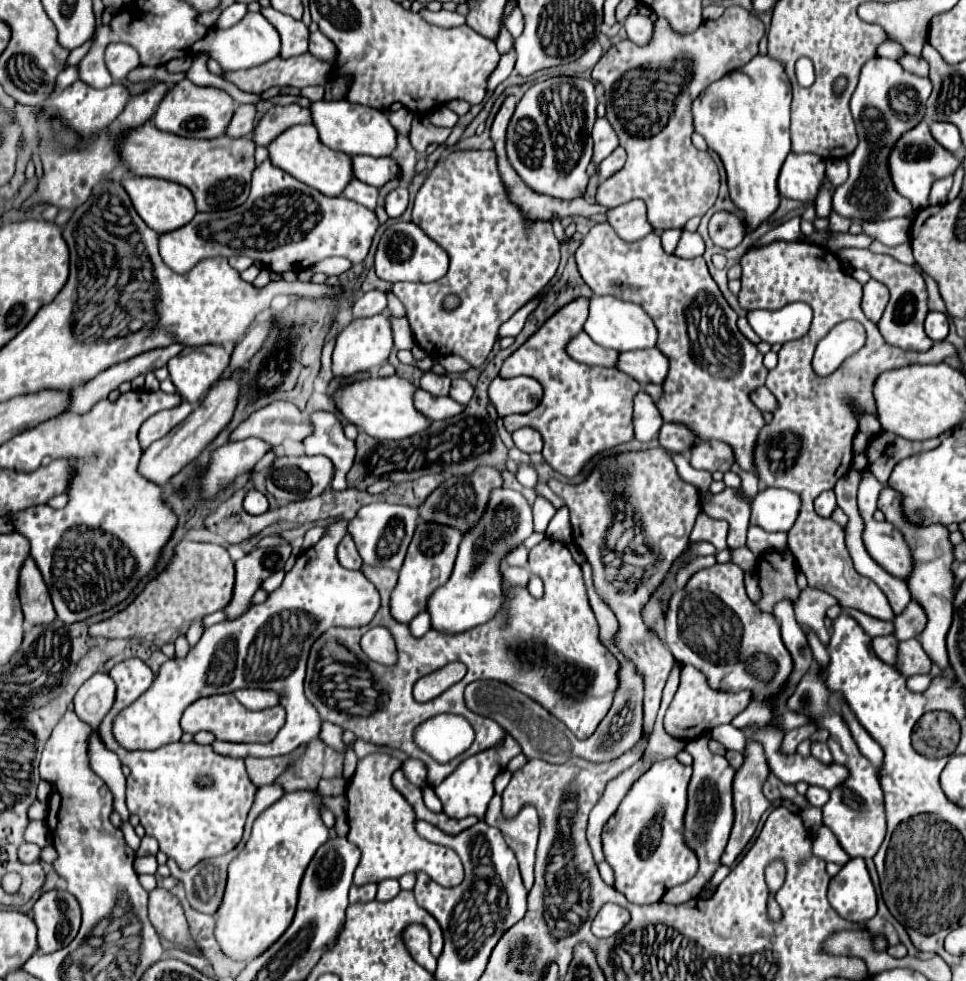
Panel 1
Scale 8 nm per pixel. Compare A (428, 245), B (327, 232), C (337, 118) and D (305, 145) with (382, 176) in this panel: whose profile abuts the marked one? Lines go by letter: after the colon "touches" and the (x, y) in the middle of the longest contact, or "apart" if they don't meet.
A: apart
B: apart
C: touches (371, 156)
D: touches (352, 166)

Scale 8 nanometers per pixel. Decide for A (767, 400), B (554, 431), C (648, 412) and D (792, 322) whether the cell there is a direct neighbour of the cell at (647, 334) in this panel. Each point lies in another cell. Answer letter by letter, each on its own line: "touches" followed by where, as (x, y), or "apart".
A: apart
B: touches (587, 316)
C: apart
D: apart

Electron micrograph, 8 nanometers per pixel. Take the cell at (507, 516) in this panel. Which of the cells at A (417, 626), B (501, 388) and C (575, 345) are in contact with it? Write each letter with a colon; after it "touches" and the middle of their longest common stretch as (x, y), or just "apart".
A: touches (430, 617)
B: apart
C: apart

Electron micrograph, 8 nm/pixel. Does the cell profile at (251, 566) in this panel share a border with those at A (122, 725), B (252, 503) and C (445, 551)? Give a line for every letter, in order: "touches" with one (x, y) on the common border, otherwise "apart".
A: touches (239, 616)
B: apart
C: apart

